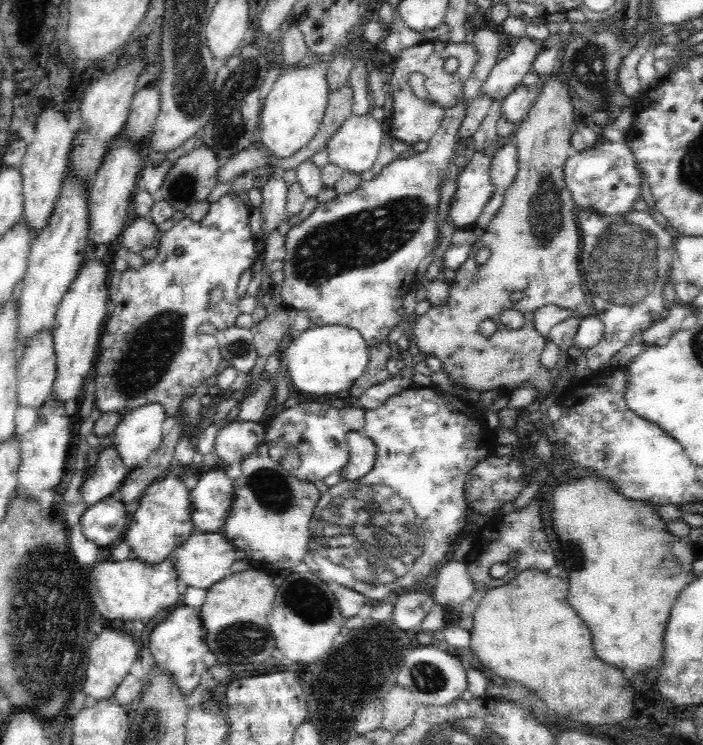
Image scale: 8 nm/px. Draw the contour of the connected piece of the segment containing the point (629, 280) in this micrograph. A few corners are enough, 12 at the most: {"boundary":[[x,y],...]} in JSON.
{"boundary":[[650,210],[577,211],[598,373],[677,302],[676,236]]}

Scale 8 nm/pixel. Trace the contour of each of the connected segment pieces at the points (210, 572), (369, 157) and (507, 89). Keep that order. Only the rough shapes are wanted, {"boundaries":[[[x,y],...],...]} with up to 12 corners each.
{"boundaries":[[[222,533],[190,536],[169,558],[185,588],[208,590],[236,562]],[[351,115],[326,143],[329,163],[369,176],[384,131]],[[521,38],[481,87],[508,96],[531,72],[540,47]]]}

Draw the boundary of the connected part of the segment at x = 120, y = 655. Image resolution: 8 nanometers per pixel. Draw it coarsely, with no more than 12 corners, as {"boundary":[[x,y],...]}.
{"boundary":[[104,630],[90,644],[82,688],[112,699],[139,658],[130,634]]}

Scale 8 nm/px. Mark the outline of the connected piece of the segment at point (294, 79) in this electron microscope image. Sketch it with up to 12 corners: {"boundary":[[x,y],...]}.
{"boundary":[[329,64],[281,72],[257,128],[275,160],[318,132]]}

